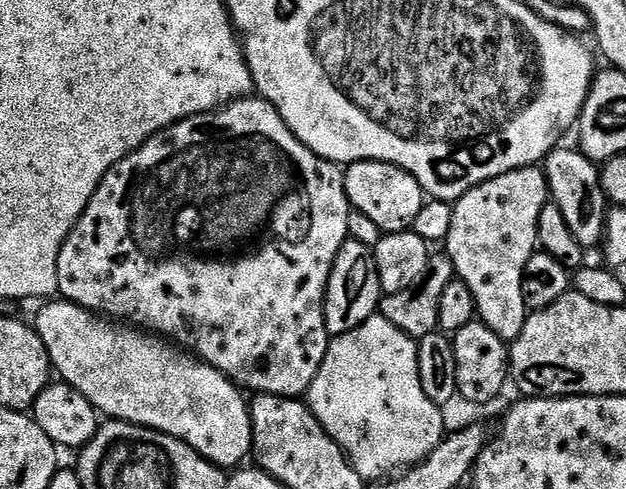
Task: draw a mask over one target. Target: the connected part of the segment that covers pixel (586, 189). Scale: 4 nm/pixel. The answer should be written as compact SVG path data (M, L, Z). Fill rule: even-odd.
M563 148L552 149L545 162L549 197L553 204L561 207L561 215L565 217L569 231L573 231L573 239L577 239L577 243L581 243L584 250L591 251L594 245L596 248L602 242L609 208L609 202L607 196L603 194L599 178L600 166L590 161L584 153L580 153L578 148Z

